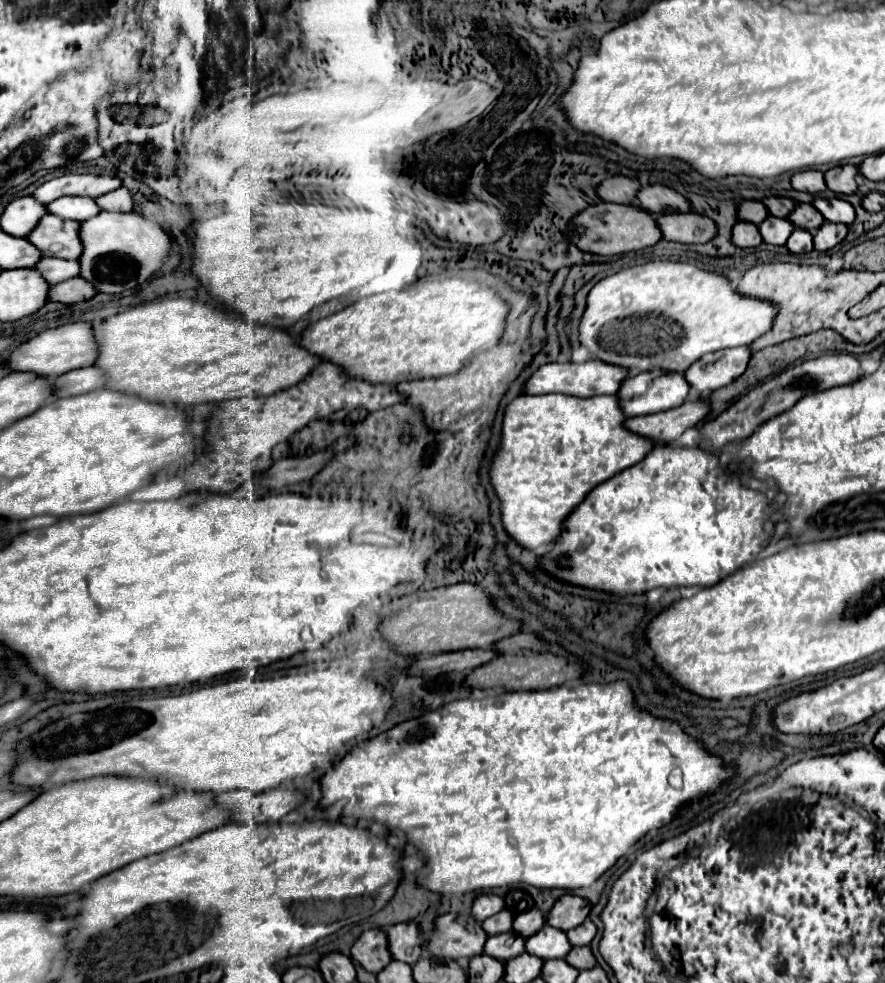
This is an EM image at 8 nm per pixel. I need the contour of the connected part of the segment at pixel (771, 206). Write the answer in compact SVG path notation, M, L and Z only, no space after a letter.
M768 197L768 199L762 199L762 203L768 209L768 215L782 217L782 219L786 219L788 211L794 209L794 201L792 199L782 199L782 197Z

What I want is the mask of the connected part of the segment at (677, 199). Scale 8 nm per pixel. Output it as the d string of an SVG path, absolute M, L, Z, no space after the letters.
M642 185L636 193L638 207L650 215L660 213L684 213L688 211L688 201L674 189L662 185Z

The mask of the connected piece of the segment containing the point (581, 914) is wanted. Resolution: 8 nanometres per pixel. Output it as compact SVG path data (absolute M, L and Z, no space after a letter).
M562 895L548 913L548 925L560 931L570 931L582 925L588 913L590 913L590 905L584 899L576 895Z

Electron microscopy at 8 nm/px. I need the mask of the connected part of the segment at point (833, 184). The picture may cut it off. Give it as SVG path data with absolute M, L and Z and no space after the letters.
M838 165L838 167L832 167L824 173L826 187L834 193L844 193L844 195L850 195L856 191L854 177L856 177L854 165Z

